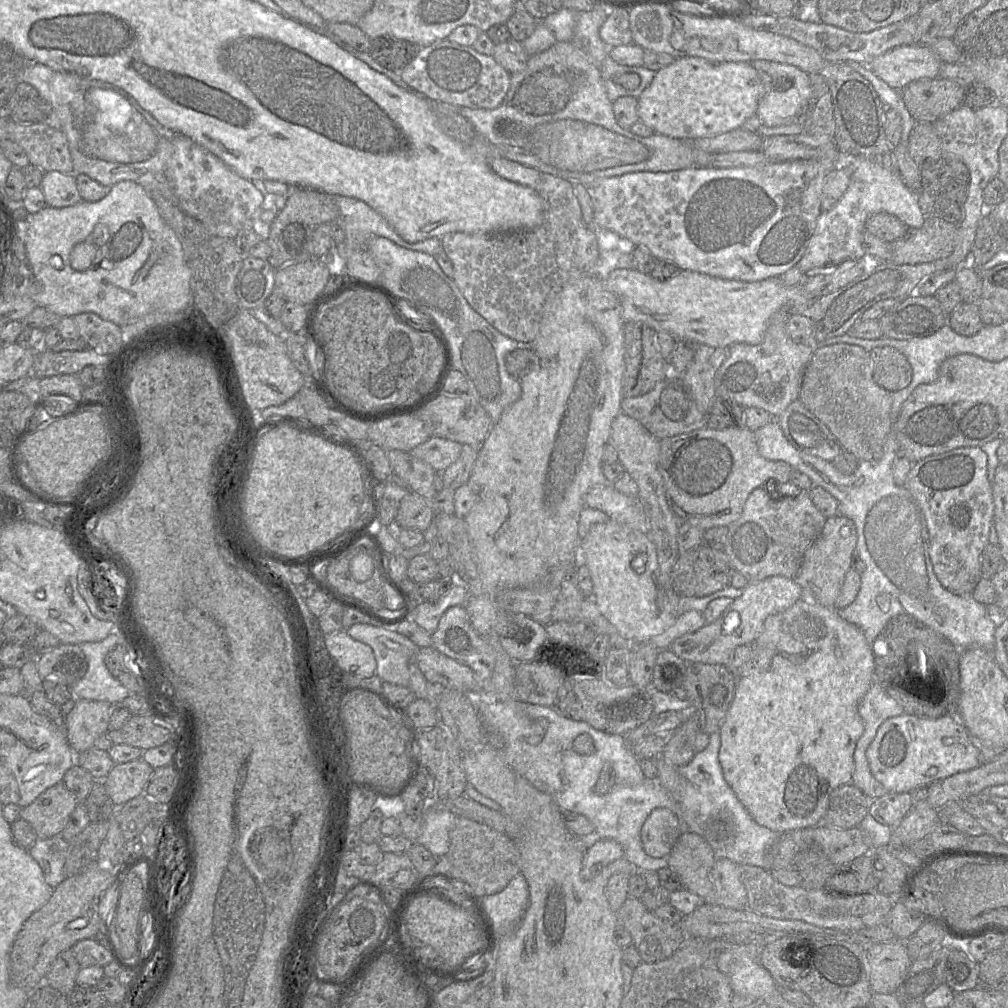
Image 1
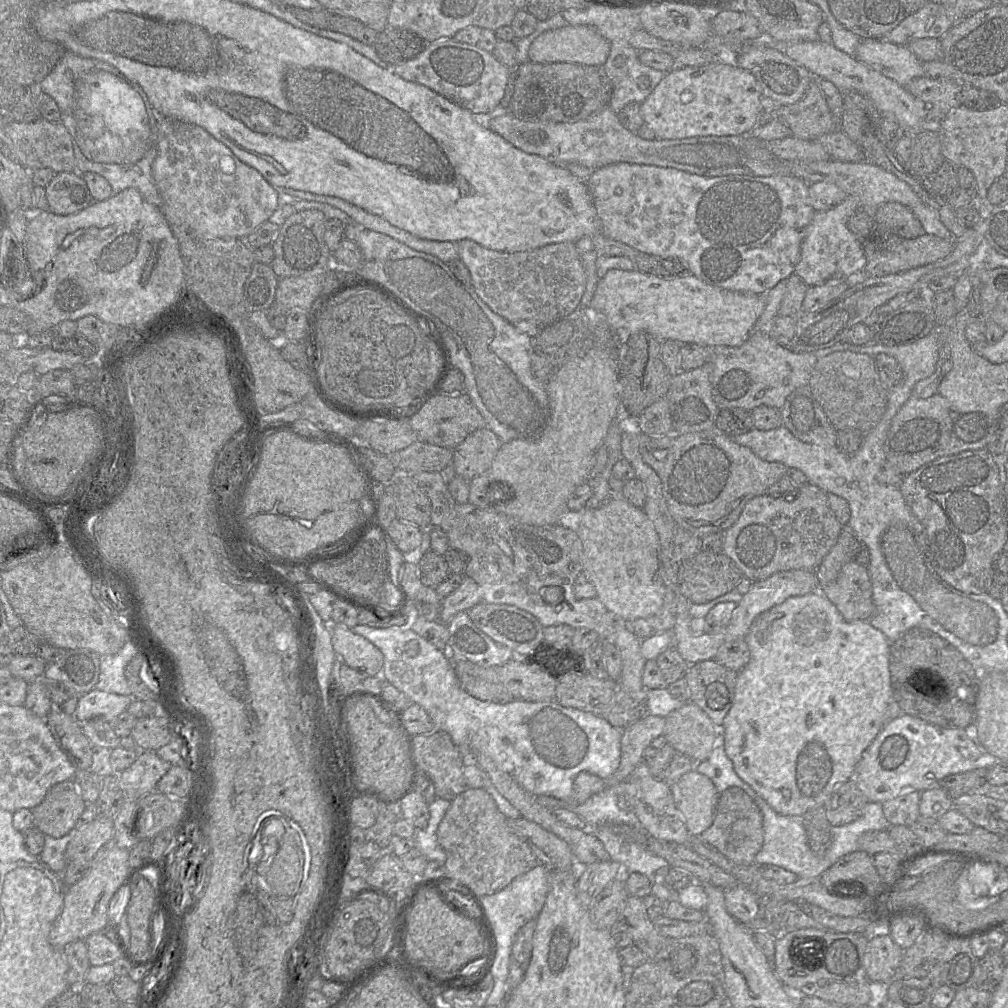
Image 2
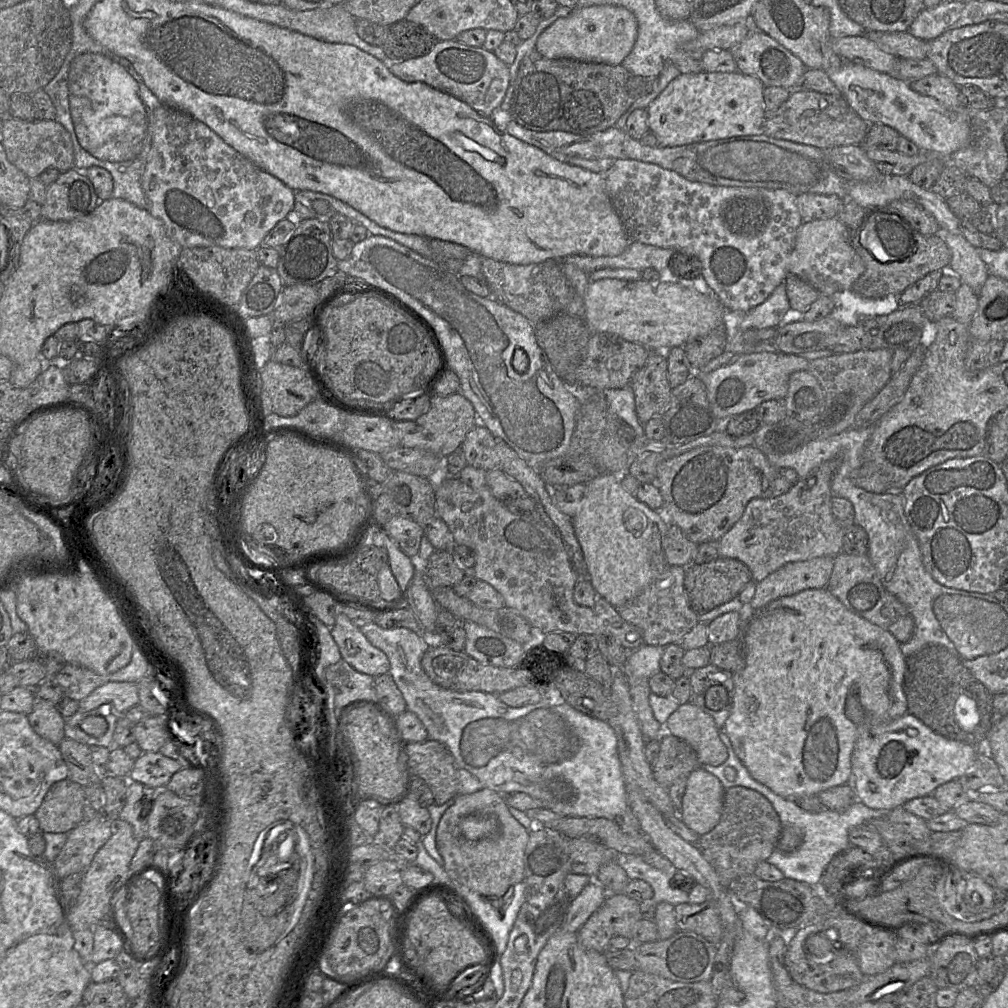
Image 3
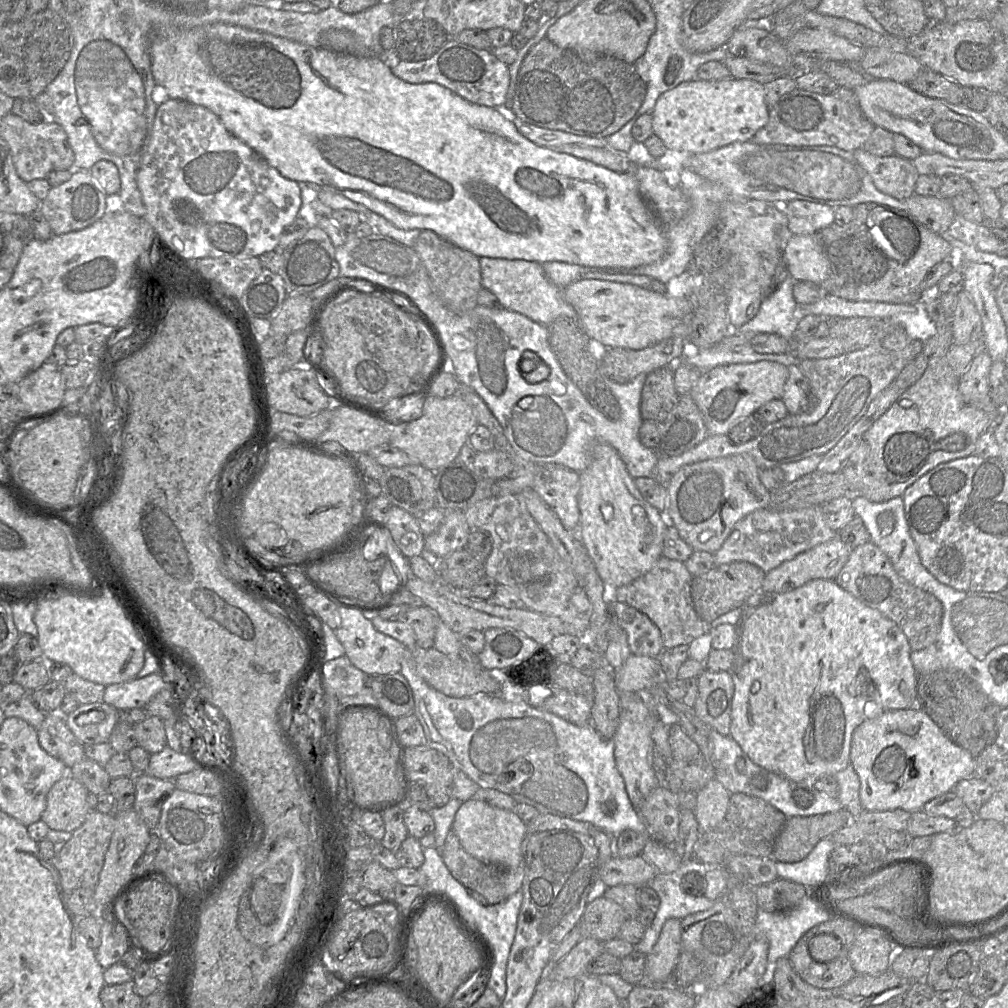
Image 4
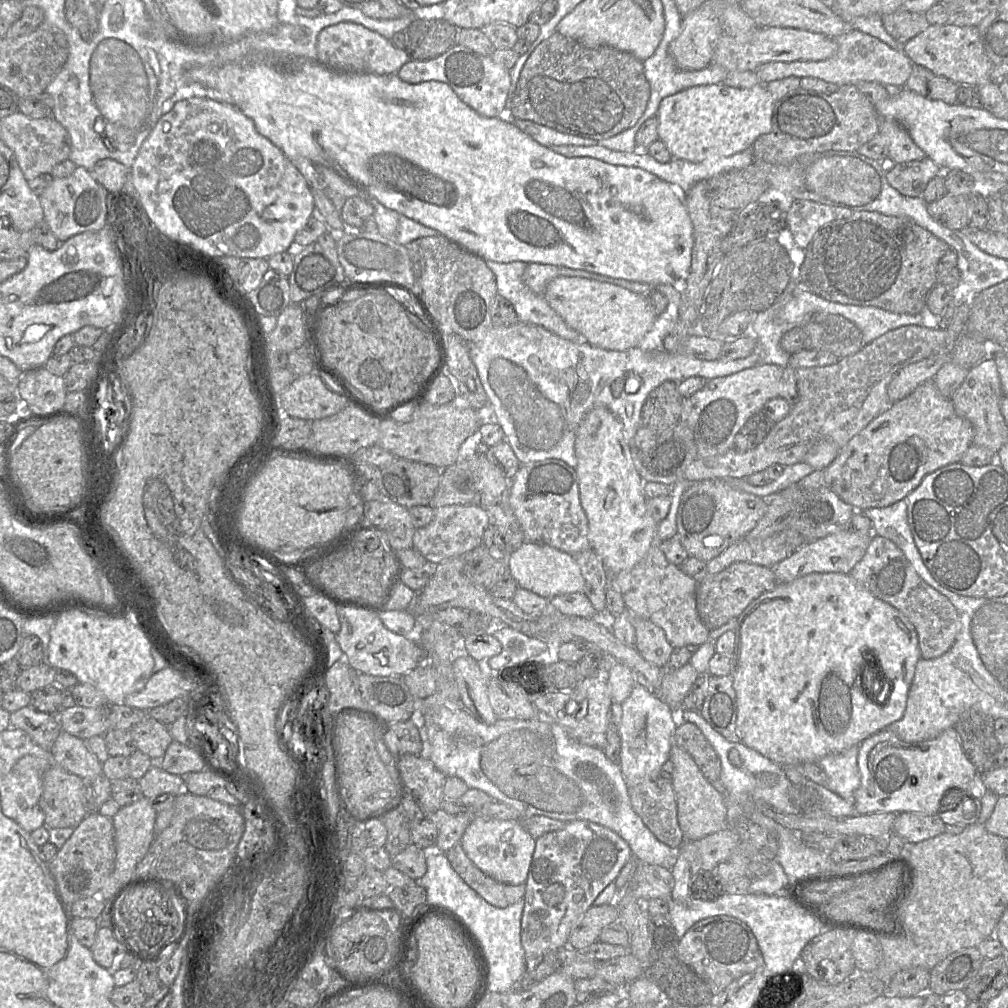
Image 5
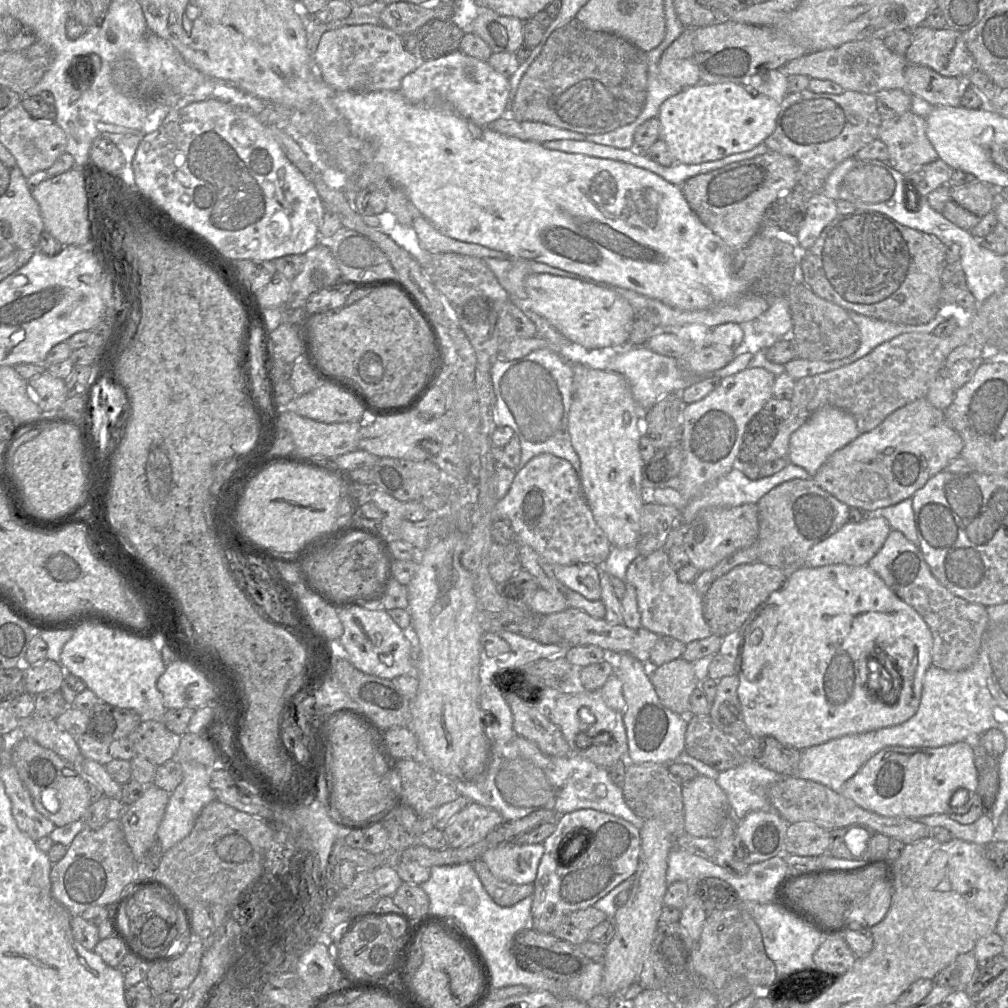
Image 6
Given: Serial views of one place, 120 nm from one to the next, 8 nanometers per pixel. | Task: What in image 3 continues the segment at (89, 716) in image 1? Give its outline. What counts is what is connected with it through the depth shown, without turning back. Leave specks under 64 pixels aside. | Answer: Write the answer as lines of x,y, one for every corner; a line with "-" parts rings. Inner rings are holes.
105,681
87,697
79,701
79,711
90,711
100,706
110,706
116,714
124,714
139,704
137,684

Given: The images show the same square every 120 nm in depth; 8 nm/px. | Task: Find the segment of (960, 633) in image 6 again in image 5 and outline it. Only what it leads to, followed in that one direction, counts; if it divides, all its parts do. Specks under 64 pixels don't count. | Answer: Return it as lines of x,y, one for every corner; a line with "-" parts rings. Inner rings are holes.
873,535
865,555
849,574
876,598
895,607
911,622
917,632
921,658
938,658
952,647
961,629
956,608
917,574
904,553
891,540

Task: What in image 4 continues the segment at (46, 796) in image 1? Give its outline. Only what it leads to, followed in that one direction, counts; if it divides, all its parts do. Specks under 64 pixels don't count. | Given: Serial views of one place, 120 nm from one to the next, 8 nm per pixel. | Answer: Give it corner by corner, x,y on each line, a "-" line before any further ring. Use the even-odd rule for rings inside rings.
67,774
49,790
41,819
50,830
73,832
89,814
88,790

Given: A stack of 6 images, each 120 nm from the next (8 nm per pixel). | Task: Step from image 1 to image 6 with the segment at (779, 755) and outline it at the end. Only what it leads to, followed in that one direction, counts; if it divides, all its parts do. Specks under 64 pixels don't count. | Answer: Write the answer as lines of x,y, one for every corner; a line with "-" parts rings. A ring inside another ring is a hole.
834,564
817,568
804,566
788,573
783,586
772,592
763,603
753,610
738,631
740,633
740,643
737,658
734,662
735,674
739,677
737,695
741,704
744,722
751,736
770,736
786,746
803,751
842,736
863,734
902,724
918,710
923,678
925,672
931,666
931,650
933,645
931,631
923,618
911,606
900,599
867,564
860,566
-
879,654
883,658
885,670
887,669
891,672
888,687
892,686
893,677
898,678
898,674
900,676
901,690
894,704
887,704
887,701
877,696
878,692
872,691
866,686
868,659
876,657
880,661

